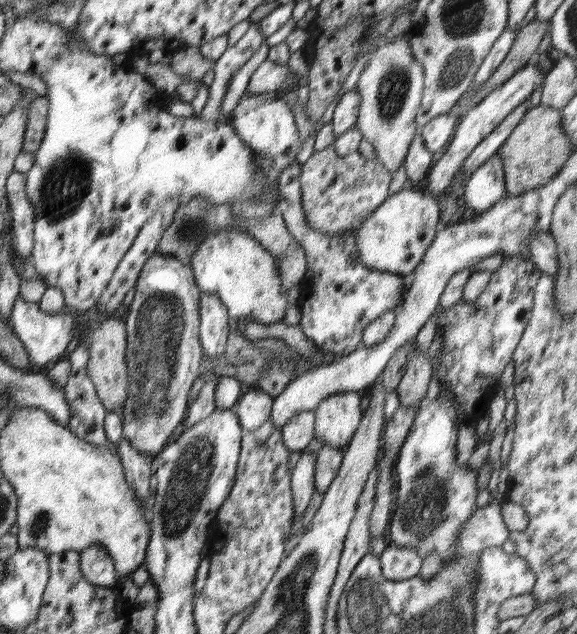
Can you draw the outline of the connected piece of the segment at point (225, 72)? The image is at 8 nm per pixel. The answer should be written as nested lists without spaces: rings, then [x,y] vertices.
[[[258,23],[251,25],[243,37],[227,50],[215,62],[212,68],[213,82],[208,86],[209,100],[197,118],[203,121],[222,120],[221,102],[227,94],[235,73],[260,49],[265,43]]]

